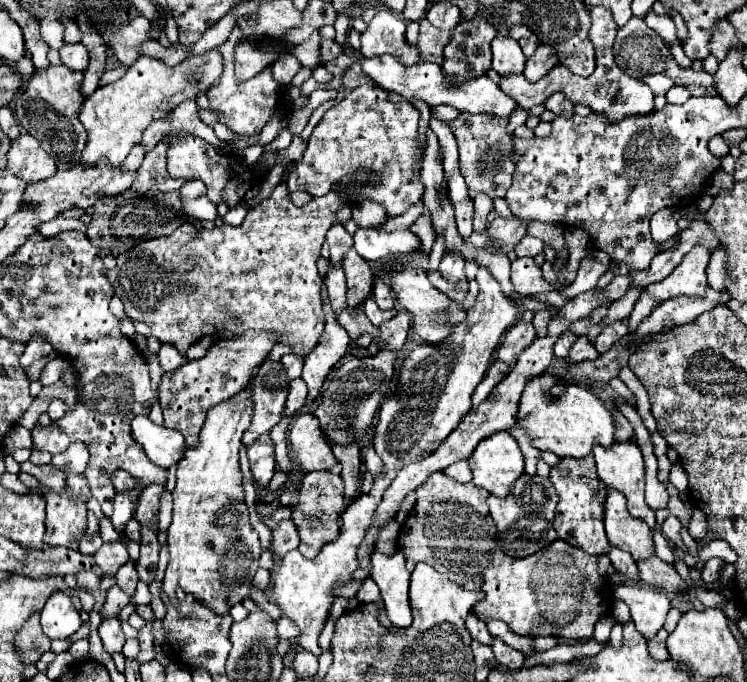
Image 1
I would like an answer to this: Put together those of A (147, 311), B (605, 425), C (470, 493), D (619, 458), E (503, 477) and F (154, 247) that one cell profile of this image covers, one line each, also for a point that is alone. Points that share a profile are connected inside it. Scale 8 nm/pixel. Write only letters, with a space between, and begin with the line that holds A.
A F
B
C
D
E

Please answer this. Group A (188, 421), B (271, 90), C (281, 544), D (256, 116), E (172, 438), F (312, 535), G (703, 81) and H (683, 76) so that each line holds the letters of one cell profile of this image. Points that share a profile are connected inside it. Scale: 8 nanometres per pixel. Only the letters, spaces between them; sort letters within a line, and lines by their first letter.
A
B D
C
E
F
G H

